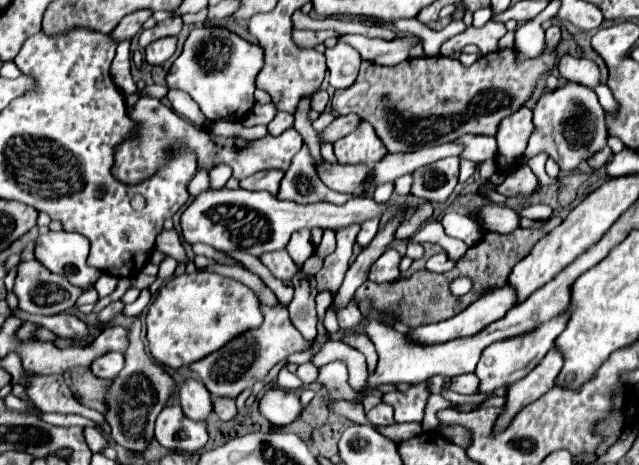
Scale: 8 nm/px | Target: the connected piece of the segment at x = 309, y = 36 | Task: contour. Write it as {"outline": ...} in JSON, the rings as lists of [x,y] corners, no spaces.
{"outline":[[[295,30],[293,40],[301,44],[303,48],[315,48],[317,44],[325,42],[327,38],[338,37],[339,33],[333,30],[323,30],[323,32],[313,32],[313,30]]]}

